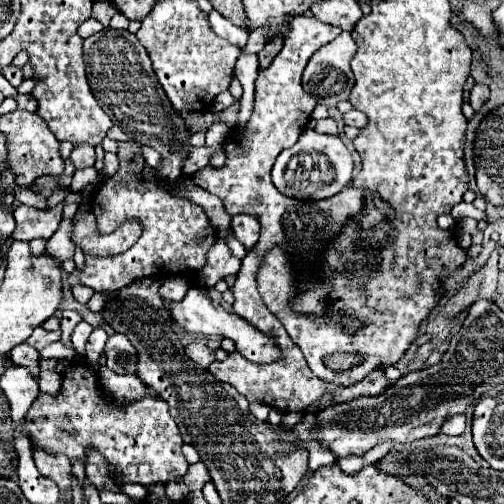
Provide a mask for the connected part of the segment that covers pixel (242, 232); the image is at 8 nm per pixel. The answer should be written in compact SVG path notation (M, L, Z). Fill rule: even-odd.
M237 214L233 216L233 230L235 230L235 236L237 240L249 250L257 244L259 240L259 232L261 232L261 224L255 216L249 216L249 214Z

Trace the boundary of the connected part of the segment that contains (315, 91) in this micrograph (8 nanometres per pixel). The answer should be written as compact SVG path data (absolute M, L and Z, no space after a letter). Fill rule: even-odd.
M341 32L333 42L321 46L309 60L305 72L303 72L303 88L307 94L317 98L317 102L325 106L335 106L339 100L347 100L349 92L353 88L353 72L351 72L351 58L357 52L357 44L351 38L351 32Z

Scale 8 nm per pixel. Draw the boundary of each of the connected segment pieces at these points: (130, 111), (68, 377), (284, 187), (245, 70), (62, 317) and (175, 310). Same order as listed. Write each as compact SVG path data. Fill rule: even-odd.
M105 28L93 36L89 36L85 40L85 64L87 64L87 80L91 86L93 96L97 98L99 106L113 118L117 120L117 124L121 126L121 130L131 136L135 142L139 140L141 144L147 144L151 148L155 148L163 158L167 158L167 182L177 182L177 178L181 178L181 166L183 160L187 158L187 152L191 150L189 144L189 132L185 130L185 122L177 116L177 112L173 110L171 102L165 96L165 90L161 86L157 86L157 76L151 68L151 60L145 52L145 48L139 44L137 36L127 32L127 30L113 30L113 28Z
M71 364L63 374L59 396L37 396L25 418L25 430L31 442L45 452L63 452L71 460L81 458L83 462L87 450L95 448L109 460L111 478L137 482L145 488L155 482L167 484L169 480L183 478L189 464L181 454L183 440L167 410L167 402L145 396L135 404L121 406L97 384L95 376L87 364ZM113 470L119 474L113 474Z
M305 128L295 142L295 146L283 150L273 166L273 184L275 188L297 200L321 200L335 196L351 182L353 160L347 146L343 146L339 136L319 134L315 130Z
M242 52L237 66L235 66L235 78L239 78L241 86L243 86L243 98L241 98L241 110L239 110L239 118L237 118L237 126L247 124L251 110L253 110L253 82L259 74L259 62L255 54Z
M58 309L54 313L54 316L58 318L61 324L61 340L66 346L74 349L71 342L71 334L73 332L72 330L81 320L80 314L77 311L73 310L61 311Z
M193 284L185 296L183 302L177 304L167 304L171 316L175 316L175 324L179 324L181 328L185 328L187 332L195 332L195 334L203 334L203 336L221 336L221 338L231 338L239 350L239 354L243 354L249 362L257 362L257 364L271 364L275 360L281 358L281 350L275 342L273 336L265 336L263 332L259 332L255 326L251 326L247 320L243 320L237 314L227 312L221 304L215 304L209 298L207 288Z

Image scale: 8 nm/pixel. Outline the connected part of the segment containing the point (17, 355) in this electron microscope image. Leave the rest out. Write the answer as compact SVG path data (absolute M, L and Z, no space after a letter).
M29 344L15 346L13 352L11 352L11 360L17 362L19 366L25 366L29 370L29 374L35 380L39 380L39 374L41 374L39 372L39 352L33 346L29 346Z

